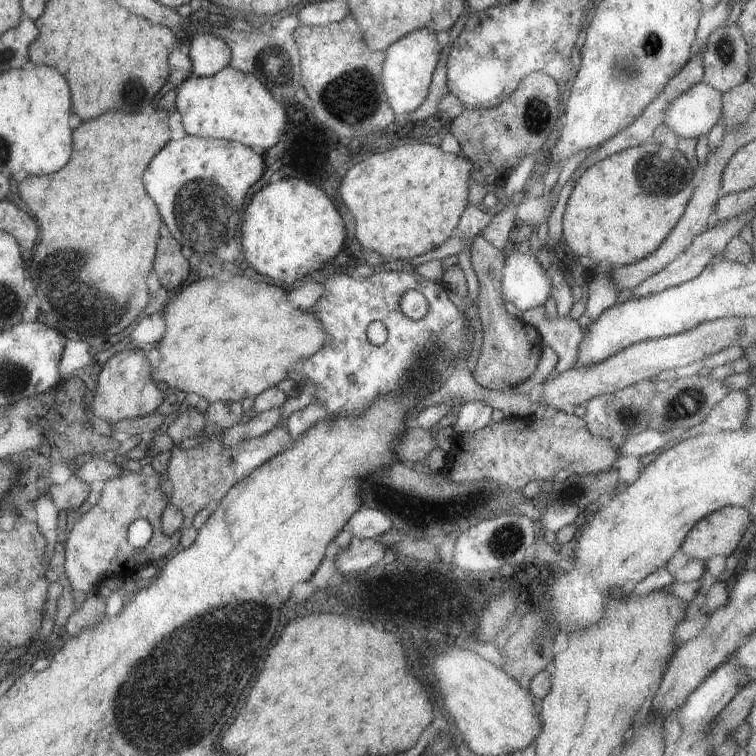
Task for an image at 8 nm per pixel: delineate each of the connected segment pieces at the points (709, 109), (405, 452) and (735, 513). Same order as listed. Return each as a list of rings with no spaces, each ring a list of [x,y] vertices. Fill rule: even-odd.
[[[705,82],[675,97],[663,114],[663,124],[677,137],[697,138],[710,132],[721,113],[721,93]]]
[[[407,427],[405,434],[397,438],[397,446],[395,446],[395,456],[397,461],[416,462],[417,460],[424,461],[427,454],[437,448],[435,435],[431,435],[431,430],[423,430],[419,427]]]
[[[724,506],[715,510],[715,512],[709,512],[705,518],[701,518],[683,539],[680,549],[691,556],[691,558],[697,558],[701,560],[707,560],[711,556],[729,556],[733,550],[735,550],[738,542],[741,542],[743,534],[745,534],[745,528],[750,525],[749,512],[746,507],[740,506]]]

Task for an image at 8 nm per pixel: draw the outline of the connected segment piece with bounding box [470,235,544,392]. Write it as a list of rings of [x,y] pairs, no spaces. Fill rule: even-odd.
[[[477,235],[470,246],[470,261],[479,284],[479,302],[472,309],[481,328],[481,352],[477,359],[473,380],[479,386],[491,392],[506,392],[509,388],[521,384],[533,374],[542,353],[541,337],[533,326],[505,311],[501,299],[501,277],[504,257],[501,251],[493,247],[482,235]]]

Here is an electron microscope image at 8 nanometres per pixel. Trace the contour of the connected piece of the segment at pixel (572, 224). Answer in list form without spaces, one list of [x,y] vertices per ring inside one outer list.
[[[652,141],[598,160],[574,182],[562,214],[561,244],[584,261],[611,267],[633,264],[665,240],[681,218],[696,178],[679,150]]]

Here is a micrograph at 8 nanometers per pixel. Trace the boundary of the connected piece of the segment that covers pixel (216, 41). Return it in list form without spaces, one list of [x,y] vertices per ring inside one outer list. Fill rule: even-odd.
[[[200,32],[194,35],[187,55],[195,77],[213,76],[230,64],[230,48],[217,35]]]

